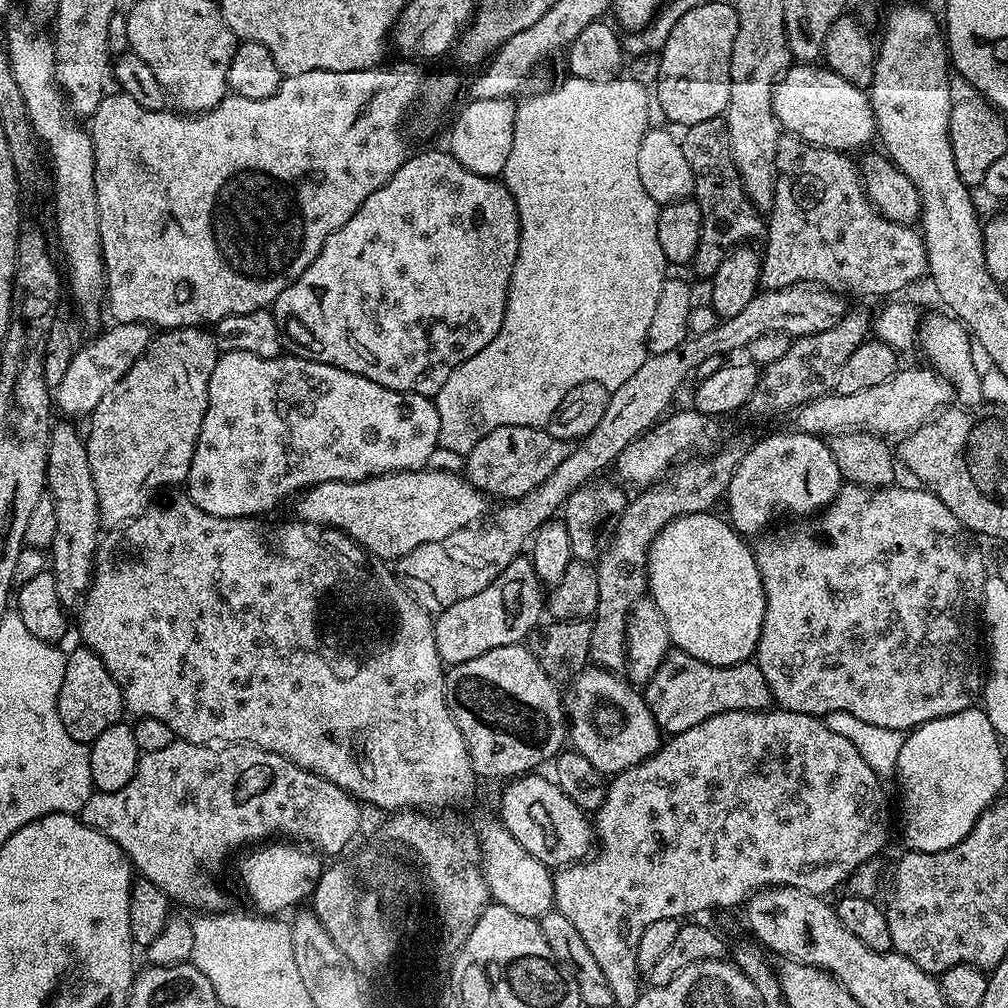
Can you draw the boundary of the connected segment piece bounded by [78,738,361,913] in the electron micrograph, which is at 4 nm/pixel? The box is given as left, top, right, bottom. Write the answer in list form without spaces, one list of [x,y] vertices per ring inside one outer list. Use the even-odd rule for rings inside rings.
[[[176,738],[173,739],[170,746],[157,750],[155,754],[141,755],[138,766],[134,770],[134,778],[130,778],[130,782],[126,782],[126,786],[122,786],[122,790],[114,790],[113,792],[93,791],[92,797],[86,802],[86,806],[82,806],[78,815],[86,826],[106,834],[106,838],[113,840],[127,854],[133,869],[143,879],[154,882],[154,886],[158,886],[158,890],[162,890],[168,895],[169,901],[176,903],[177,900],[178,903],[185,904],[188,908],[196,908],[192,910],[206,913],[219,912],[225,907],[224,892],[212,881],[212,876],[208,872],[214,871],[231,852],[237,851],[236,853],[239,853],[245,846],[252,846],[257,842],[268,842],[273,838],[291,838],[293,841],[303,842],[316,850],[325,848],[330,855],[336,856],[355,838],[356,831],[360,828],[359,807],[361,808],[361,805],[351,792],[343,792],[334,782],[322,776],[315,776],[313,772],[308,772],[305,768],[299,768],[284,756],[279,756],[273,752],[265,752],[252,744],[209,746],[207,744],[191,744],[188,740]]]

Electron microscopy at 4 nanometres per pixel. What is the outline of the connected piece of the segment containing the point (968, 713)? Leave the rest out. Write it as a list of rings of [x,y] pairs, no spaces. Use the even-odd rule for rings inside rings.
[[[973,706],[962,710],[958,714],[950,714],[942,718],[934,718],[925,724],[919,724],[917,728],[911,729],[905,735],[902,742],[902,750],[898,750],[898,762],[896,763],[896,772],[900,776],[900,804],[904,807],[904,840],[908,843],[907,847],[913,852],[941,852],[950,850],[950,846],[958,846],[966,834],[978,822],[978,818],[984,813],[992,801],[1001,795],[1000,787],[1004,784],[1004,756],[1000,753],[1001,737],[997,736],[996,731],[992,729],[990,718],[986,718],[983,707]]]

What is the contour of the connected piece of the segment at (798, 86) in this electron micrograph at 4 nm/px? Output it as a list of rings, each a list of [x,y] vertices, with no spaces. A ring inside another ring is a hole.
[[[796,62],[789,67],[776,84],[772,112],[785,133],[835,152],[855,153],[855,148],[866,147],[878,136],[869,93],[816,62]]]

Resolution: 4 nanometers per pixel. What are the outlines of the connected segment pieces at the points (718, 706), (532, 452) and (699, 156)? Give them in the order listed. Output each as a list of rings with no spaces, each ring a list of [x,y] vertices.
[[[679,650],[669,651],[642,695],[652,709],[656,724],[666,734],[690,730],[690,726],[698,726],[706,718],[714,718],[714,714],[764,710],[773,703],[770,686],[755,662],[710,666]]]
[[[498,426],[491,428],[478,443],[470,450],[463,461],[463,475],[489,498],[497,496],[500,502],[519,500],[521,496],[530,494],[566,458],[571,454],[573,445],[567,440],[554,438],[544,428],[530,426]]]
[[[717,118],[689,124],[683,129],[684,136],[679,137],[682,154],[686,154],[686,162],[690,162],[690,170],[696,179],[694,199],[702,210],[702,238],[704,256],[712,256],[708,252],[708,244],[724,244],[729,252],[734,248],[747,245],[755,236],[763,237],[766,224],[761,213],[748,201],[744,183],[736,169],[734,154],[730,148],[728,125]]]

